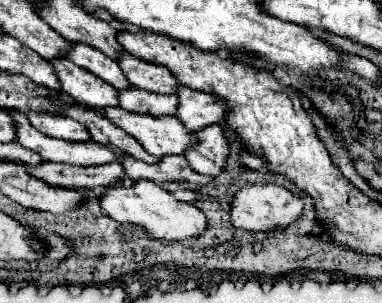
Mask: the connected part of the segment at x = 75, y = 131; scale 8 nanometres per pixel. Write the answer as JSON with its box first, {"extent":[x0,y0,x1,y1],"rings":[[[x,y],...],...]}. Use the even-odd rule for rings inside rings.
{"extent":[26,114,90,142],"rings":[[[28,114],[26,116],[30,120],[30,124],[44,132],[46,136],[52,138],[62,138],[62,140],[70,140],[70,142],[86,142],[90,140],[88,130],[84,130],[84,126],[80,126],[80,122],[72,120],[72,118],[60,118],[56,114]]]}

